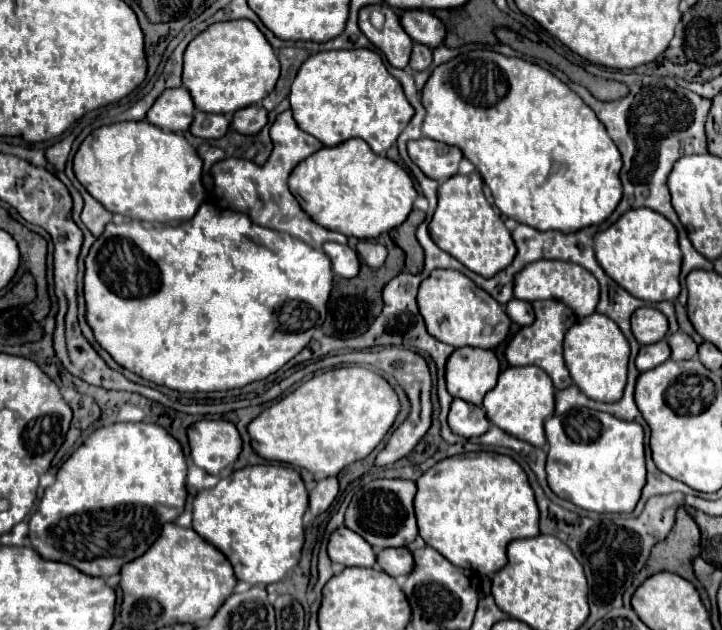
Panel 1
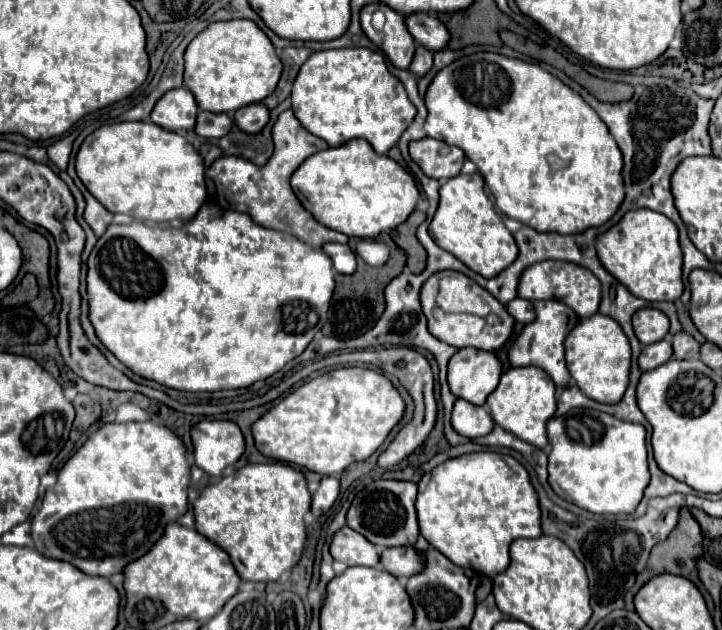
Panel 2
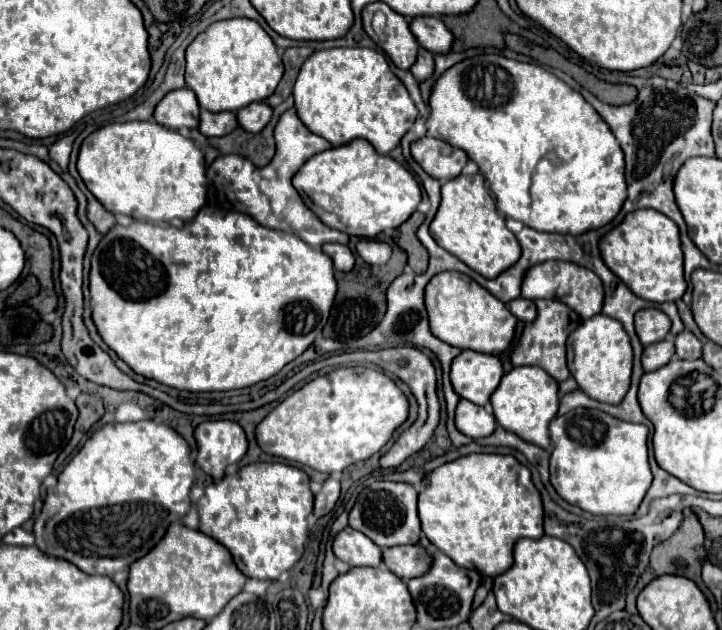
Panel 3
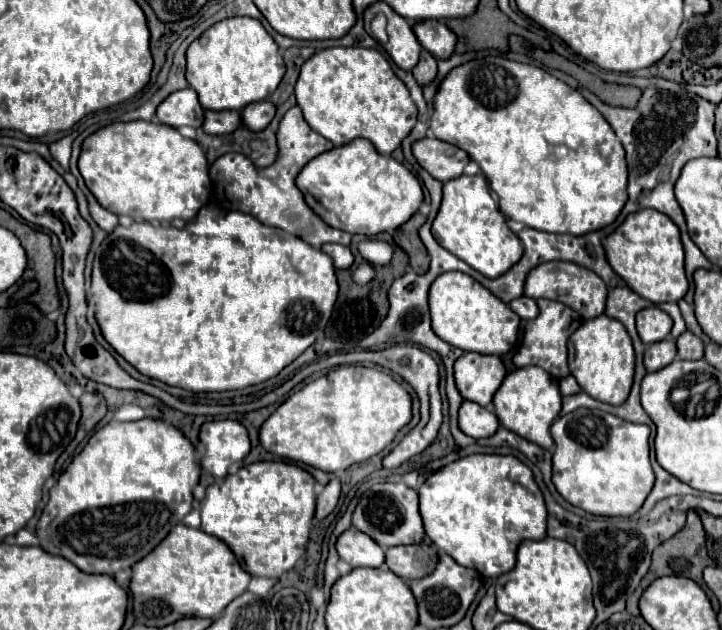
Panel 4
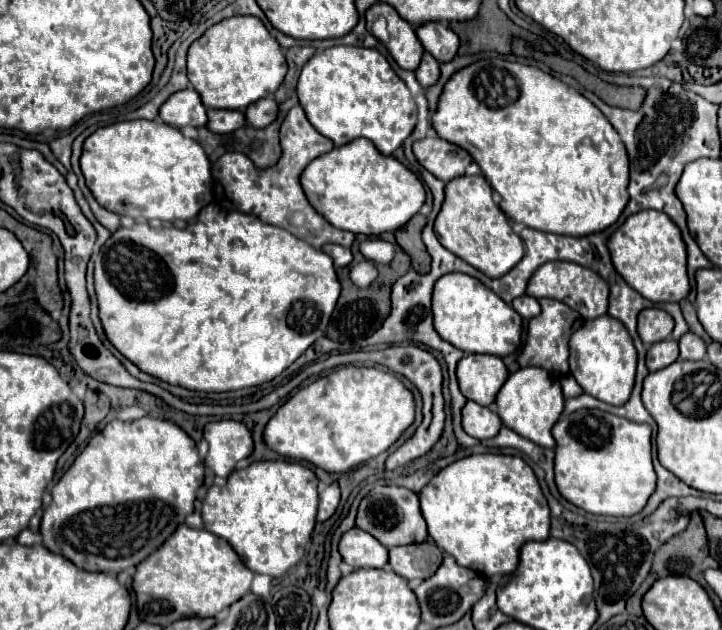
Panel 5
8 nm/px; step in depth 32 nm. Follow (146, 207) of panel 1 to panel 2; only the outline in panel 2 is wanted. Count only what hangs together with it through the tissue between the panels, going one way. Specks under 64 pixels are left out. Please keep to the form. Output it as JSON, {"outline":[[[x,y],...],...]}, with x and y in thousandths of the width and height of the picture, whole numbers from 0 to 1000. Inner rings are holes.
{"outline":[[[205,190],[130,206],[105,244],[105,276],[147,333],[177,340],[194,352],[266,349],[285,317],[283,254],[274,238],[255,216],[230,210]]]}

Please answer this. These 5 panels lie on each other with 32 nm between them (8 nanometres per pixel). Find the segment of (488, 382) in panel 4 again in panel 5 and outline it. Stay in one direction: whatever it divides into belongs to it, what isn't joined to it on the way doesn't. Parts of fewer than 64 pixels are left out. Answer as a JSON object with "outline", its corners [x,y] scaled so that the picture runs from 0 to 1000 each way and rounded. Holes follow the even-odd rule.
{"outline":[[[645,562],[632,581],[632,600],[645,635],[679,644],[704,600],[704,587],[690,565]]]}

